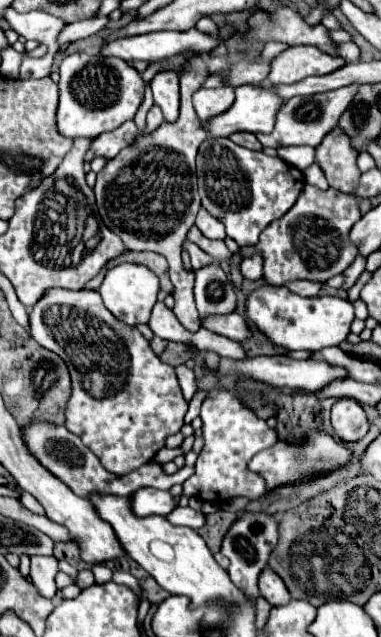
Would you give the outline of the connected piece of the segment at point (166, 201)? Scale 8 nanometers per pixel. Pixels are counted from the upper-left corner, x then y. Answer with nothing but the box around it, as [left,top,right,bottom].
[95,58,207,332]

